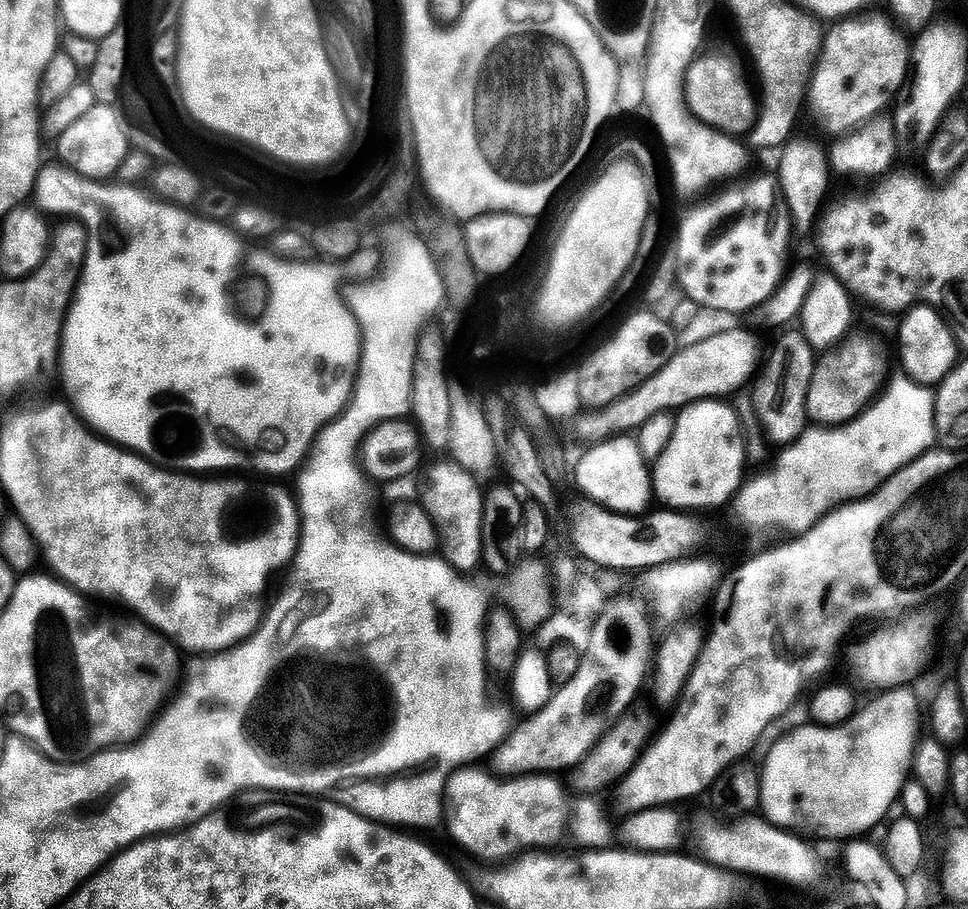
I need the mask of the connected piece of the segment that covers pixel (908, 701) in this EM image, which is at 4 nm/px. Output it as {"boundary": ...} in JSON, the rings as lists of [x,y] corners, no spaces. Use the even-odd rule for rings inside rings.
{"boundary":[[[901,686],[891,690],[884,690],[879,693],[877,700],[872,700],[868,705],[861,707],[850,719],[836,728],[822,728],[819,724],[805,722],[801,728],[796,728],[793,732],[785,734],[781,740],[776,740],[772,744],[772,749],[768,752],[768,757],[764,760],[764,769],[758,772],[758,783],[760,786],[760,808],[762,815],[769,824],[776,825],[777,828],[785,829],[797,834],[807,834],[812,836],[829,836],[832,840],[838,840],[842,836],[850,838],[868,834],[868,831],[891,810],[892,804],[897,803],[901,790],[904,788],[906,781],[912,772],[912,757],[916,755],[916,745],[918,735],[916,731],[920,728],[920,704],[916,701],[916,696],[911,692],[911,687]]]}

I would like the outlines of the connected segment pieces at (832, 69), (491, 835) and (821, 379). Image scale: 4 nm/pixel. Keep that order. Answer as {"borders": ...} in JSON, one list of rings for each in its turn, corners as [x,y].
{"borders":[[[[877,10],[833,23],[824,33],[824,45],[808,81],[806,108],[831,138],[847,136],[885,111],[904,87],[912,62],[910,40],[896,27],[891,15]]],[[[461,766],[453,772],[444,790],[446,805],[446,825],[452,840],[460,848],[465,848],[472,856],[492,862],[508,862],[513,858],[533,850],[548,850],[559,842],[570,828],[568,796],[552,774],[535,774],[501,778],[491,771],[476,768],[480,766]]],[[[850,334],[817,359],[814,378],[810,378],[810,394],[806,398],[808,418],[813,425],[839,426],[850,423],[880,395],[889,379],[888,356],[883,346],[872,336],[856,335]]]]}

